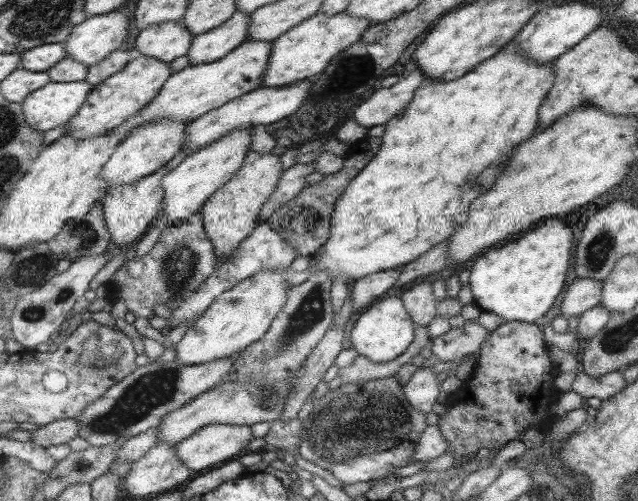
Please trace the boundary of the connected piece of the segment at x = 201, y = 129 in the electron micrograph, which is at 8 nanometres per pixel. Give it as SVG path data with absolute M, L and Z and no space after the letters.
M307 78L307 81L283 85L283 87L259 87L253 92L231 101L230 104L223 105L213 112L207 113L206 116L187 123L187 143L183 144L183 151L193 154L195 151L213 144L214 141L221 140L234 129L269 125L269 123L277 123L277 121L285 119L287 115L295 113L301 107L301 103L305 101L305 97L311 89L311 83L313 83L313 79L311 81L309 79L311 78Z

